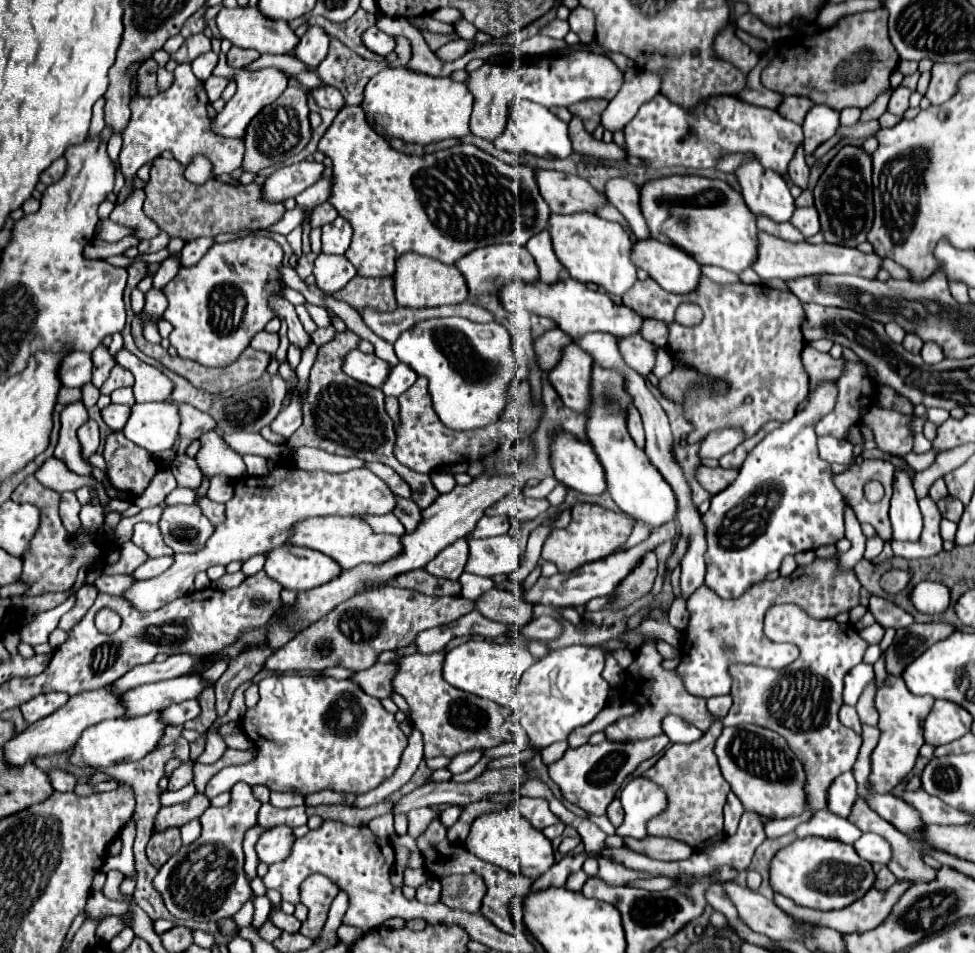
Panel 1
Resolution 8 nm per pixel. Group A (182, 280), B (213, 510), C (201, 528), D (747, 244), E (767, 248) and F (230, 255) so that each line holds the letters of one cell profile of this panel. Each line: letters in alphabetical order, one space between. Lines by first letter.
A F
B
C
D
E

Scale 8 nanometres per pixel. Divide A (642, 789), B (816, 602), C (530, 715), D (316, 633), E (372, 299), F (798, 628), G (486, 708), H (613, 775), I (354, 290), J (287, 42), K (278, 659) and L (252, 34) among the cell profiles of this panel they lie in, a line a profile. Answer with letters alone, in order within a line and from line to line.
A
B
C
D K
E I
F
G
H
J L

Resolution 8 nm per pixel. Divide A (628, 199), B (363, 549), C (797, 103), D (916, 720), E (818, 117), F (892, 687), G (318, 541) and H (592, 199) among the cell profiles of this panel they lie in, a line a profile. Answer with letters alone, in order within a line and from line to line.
A
B G
C
D F
E
H

